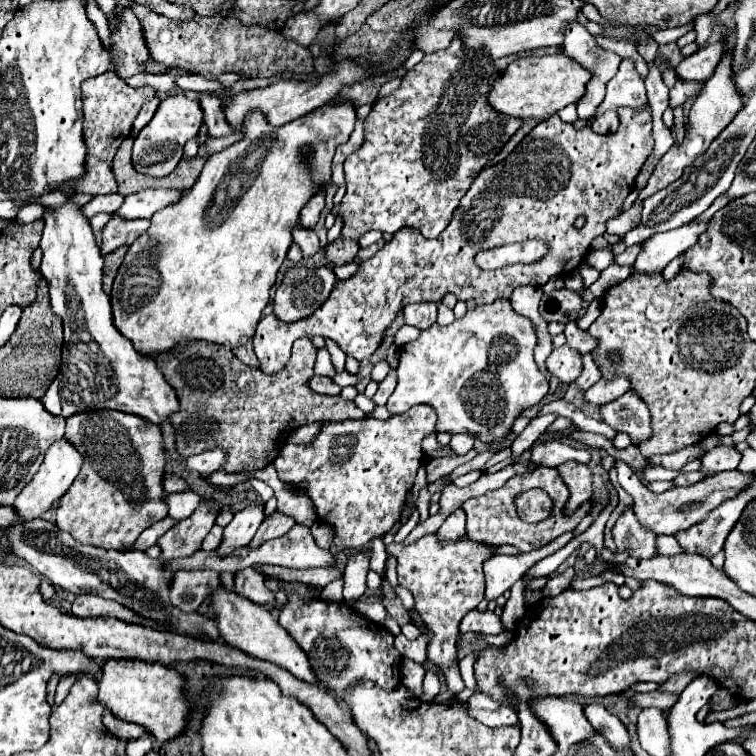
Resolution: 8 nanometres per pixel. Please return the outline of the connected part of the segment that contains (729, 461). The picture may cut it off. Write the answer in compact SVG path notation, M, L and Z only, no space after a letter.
M717 446L717 448L709 450L709 452L701 458L701 474L735 470L739 462L741 462L741 454L739 454L735 448Z

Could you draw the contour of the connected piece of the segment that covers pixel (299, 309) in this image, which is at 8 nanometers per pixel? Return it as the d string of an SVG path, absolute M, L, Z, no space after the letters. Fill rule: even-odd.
M299 264L285 274L283 284L277 288L273 312L285 322L303 320L321 308L335 284L337 276L331 268L319 266L309 270Z

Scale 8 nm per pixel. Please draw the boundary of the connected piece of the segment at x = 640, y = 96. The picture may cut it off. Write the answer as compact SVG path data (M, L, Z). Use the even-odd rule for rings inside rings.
M621 60L619 72L609 80L607 96L597 106L595 114L607 112L607 110L615 110L619 106L641 108L645 102L647 102L647 96L645 96L643 78L635 72L631 60Z

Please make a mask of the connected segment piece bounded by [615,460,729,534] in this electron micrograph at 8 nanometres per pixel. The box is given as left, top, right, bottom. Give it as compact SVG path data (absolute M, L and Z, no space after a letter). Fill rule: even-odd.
M617 460L615 466L617 466L621 488L633 498L633 510L635 510L639 524L653 530L655 534L677 534L679 530L685 530L685 528L701 522L721 502L729 500L729 498L707 498L707 494L709 494L707 482L699 482L699 484L693 484L687 488L669 488L663 494L653 494L643 486L639 476L623 460Z

